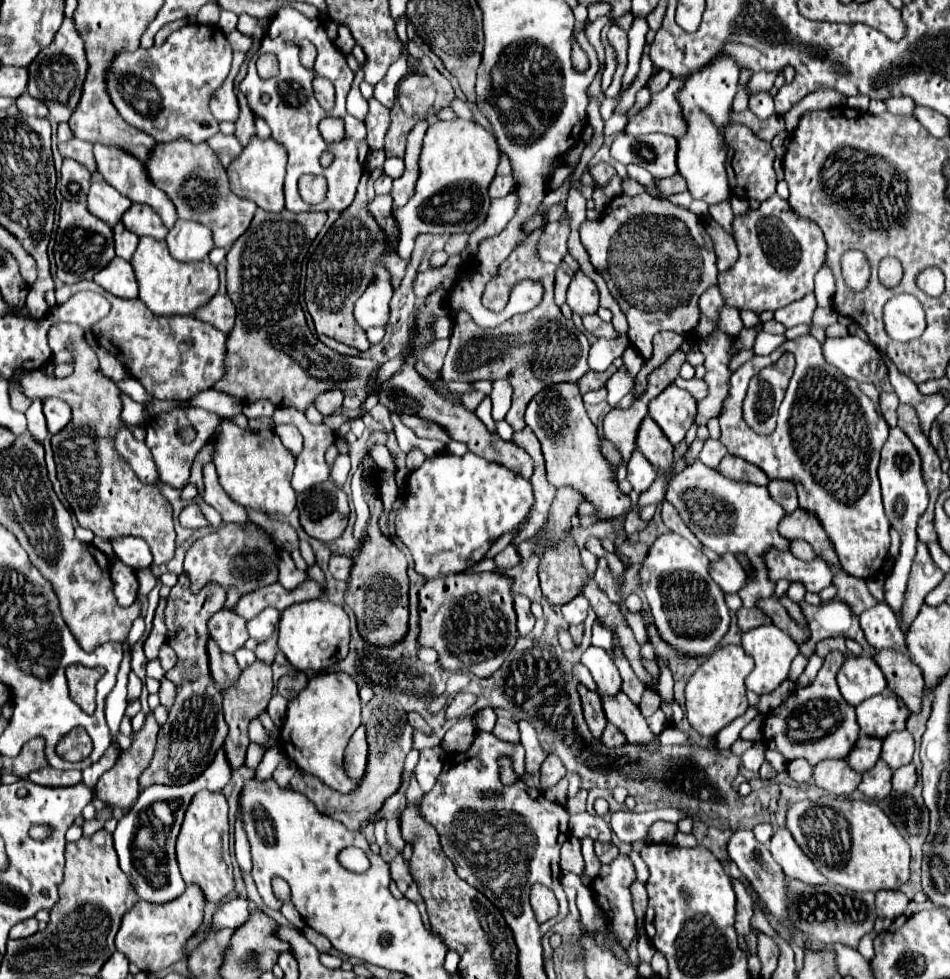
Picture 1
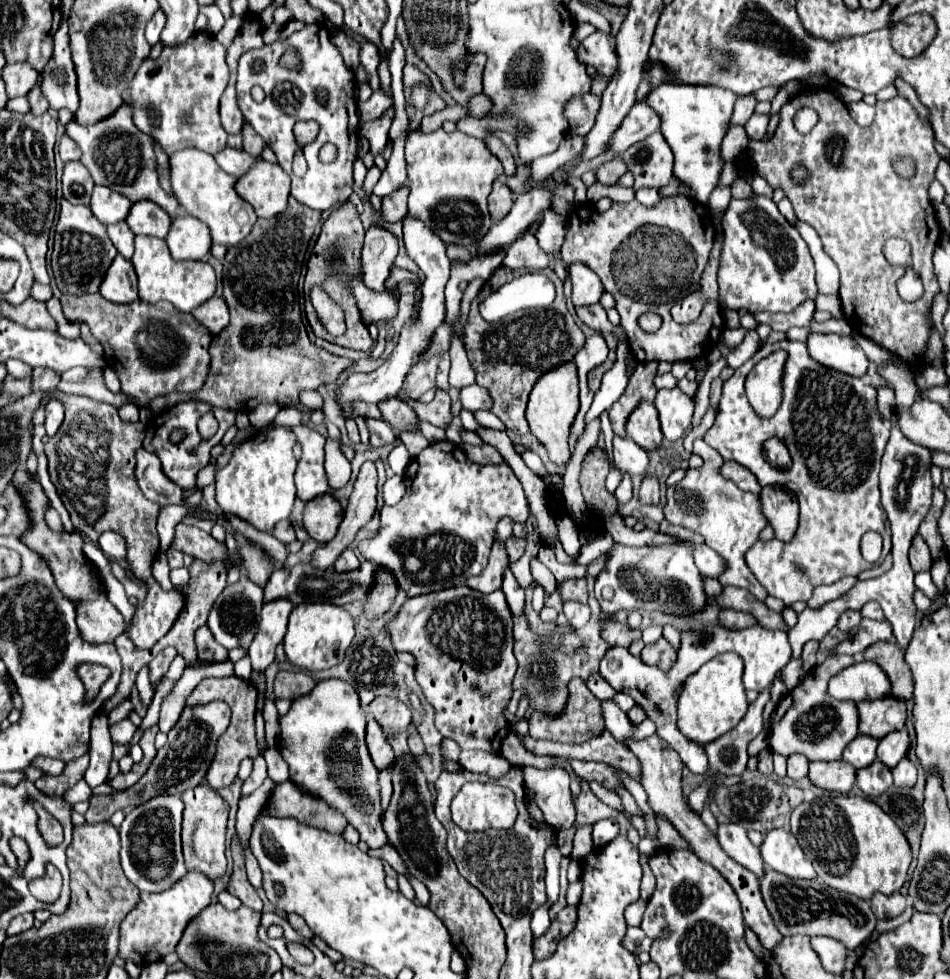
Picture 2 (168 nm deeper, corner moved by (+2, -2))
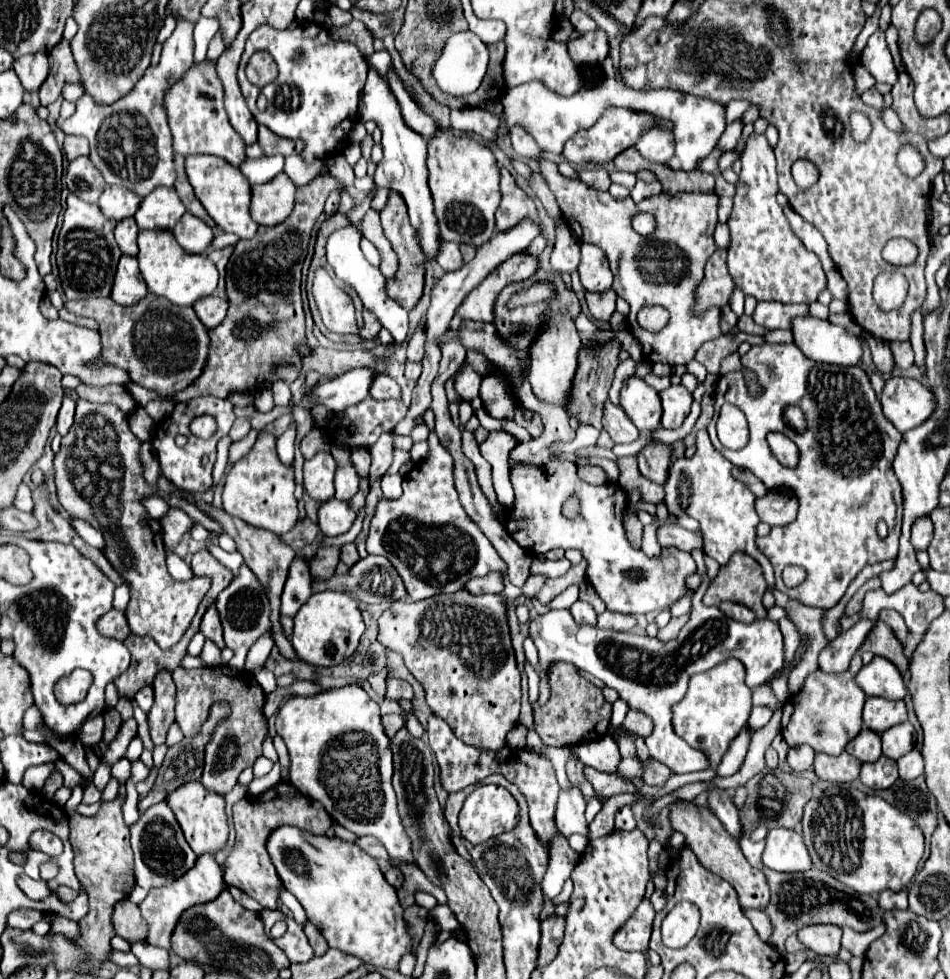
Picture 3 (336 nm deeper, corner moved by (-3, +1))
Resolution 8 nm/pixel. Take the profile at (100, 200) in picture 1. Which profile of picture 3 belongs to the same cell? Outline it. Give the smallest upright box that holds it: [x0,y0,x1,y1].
[99,185,141,221]

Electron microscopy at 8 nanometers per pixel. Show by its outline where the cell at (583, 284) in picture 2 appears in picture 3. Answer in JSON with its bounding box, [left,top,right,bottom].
[579,243,613,293]

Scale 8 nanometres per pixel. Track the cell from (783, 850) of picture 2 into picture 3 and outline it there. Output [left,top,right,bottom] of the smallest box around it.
[763,827,811,873]

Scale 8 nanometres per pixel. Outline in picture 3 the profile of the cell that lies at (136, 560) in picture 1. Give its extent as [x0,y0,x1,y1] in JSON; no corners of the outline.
[71,517,103,549]

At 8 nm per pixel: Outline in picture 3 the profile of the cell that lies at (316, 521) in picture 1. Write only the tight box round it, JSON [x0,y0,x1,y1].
[319,499,357,537]

